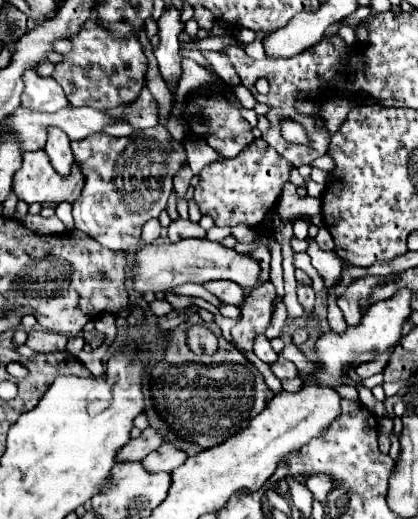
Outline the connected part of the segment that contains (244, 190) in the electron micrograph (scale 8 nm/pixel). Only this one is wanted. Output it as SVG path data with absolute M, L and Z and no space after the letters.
M257 138L241 156L231 160L217 160L205 166L195 186L195 202L201 214L211 216L215 226L237 226L245 224L251 228L263 226L267 214L273 212L277 198L281 196L283 184L289 182L289 164L275 148L269 148L263 138Z

